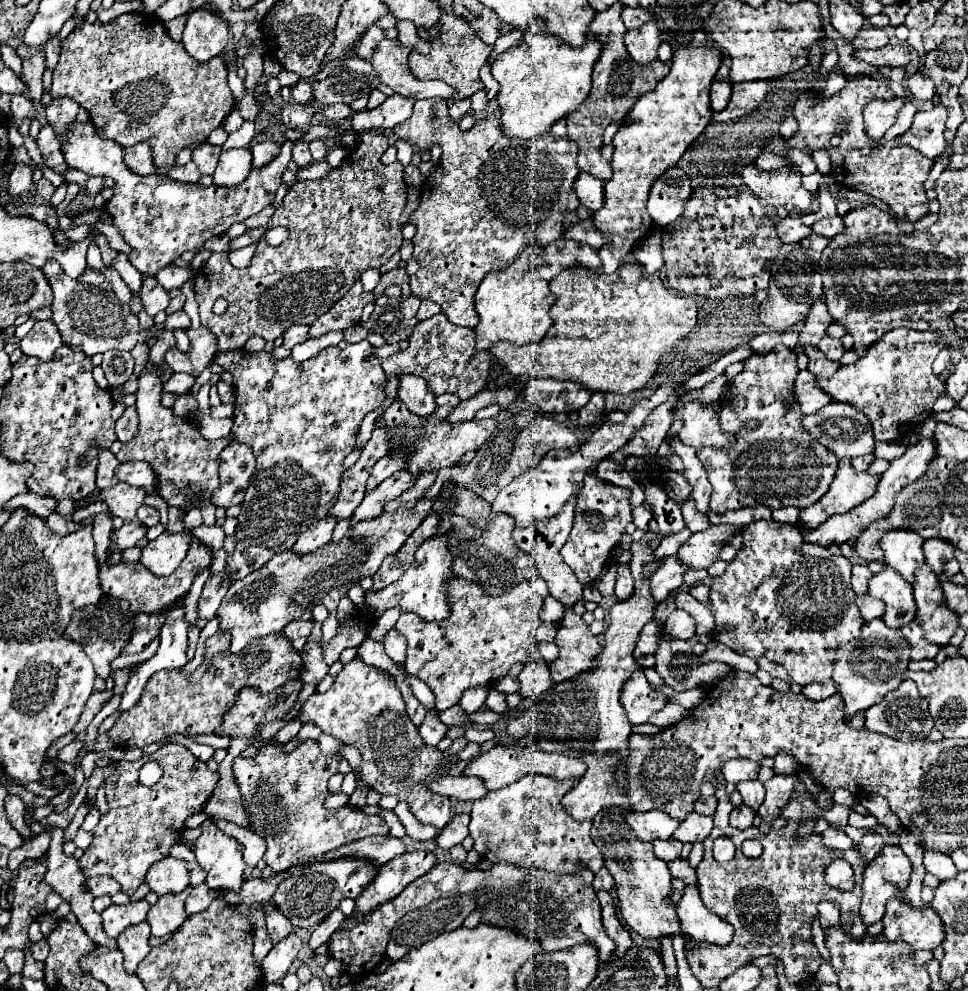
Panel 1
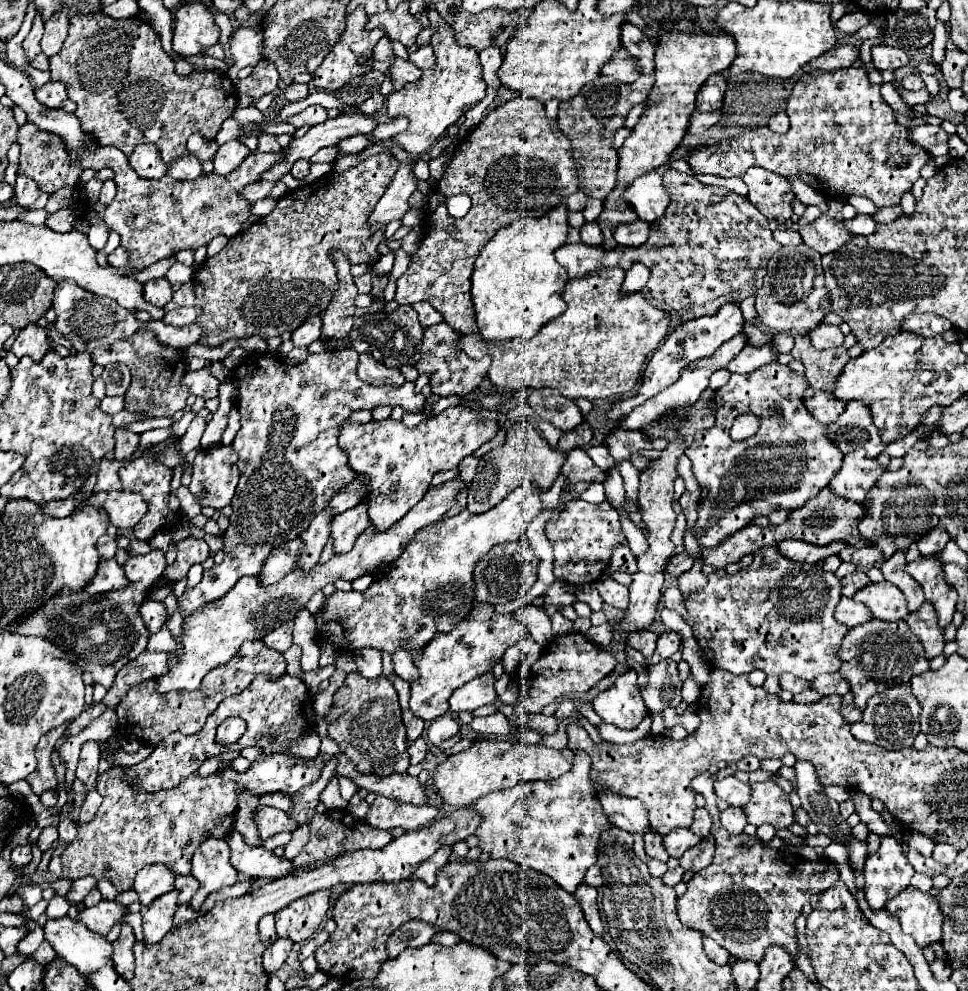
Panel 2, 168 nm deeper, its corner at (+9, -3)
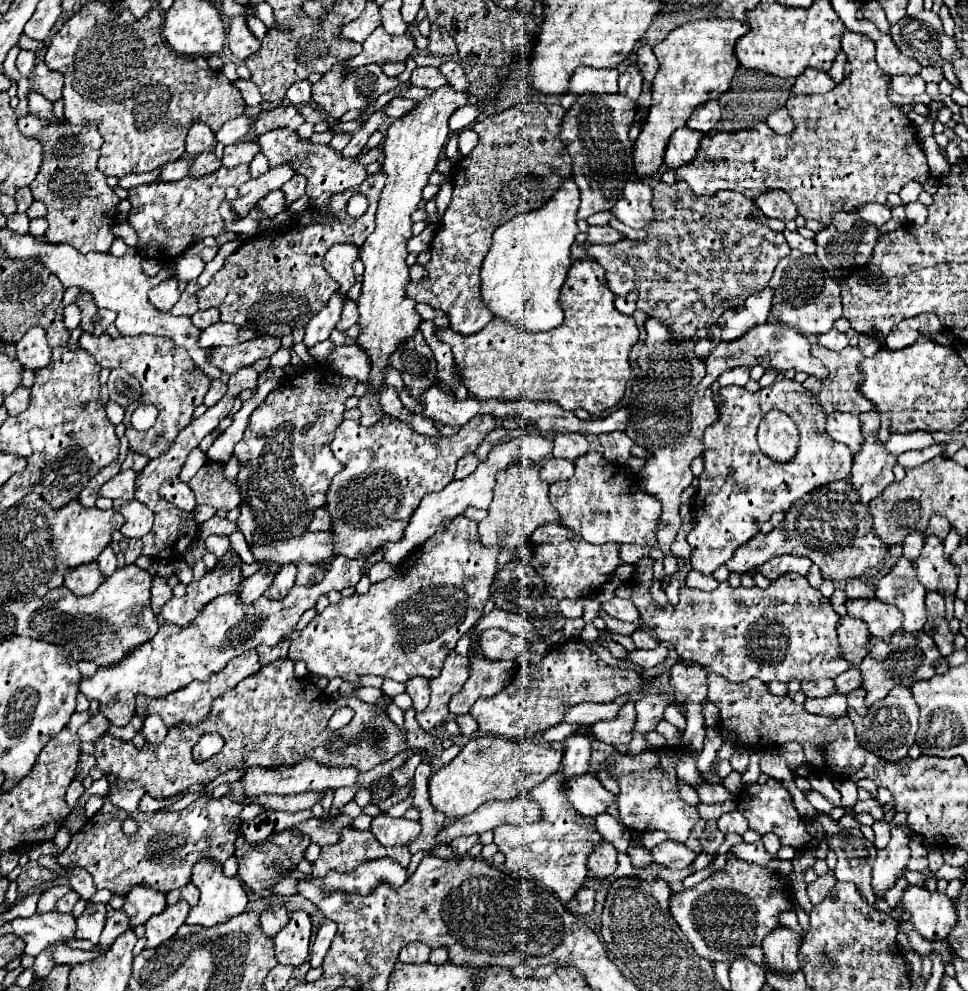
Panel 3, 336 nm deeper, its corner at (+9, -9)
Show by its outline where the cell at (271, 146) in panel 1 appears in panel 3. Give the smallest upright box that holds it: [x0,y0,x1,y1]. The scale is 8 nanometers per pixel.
[258,130,366,208]

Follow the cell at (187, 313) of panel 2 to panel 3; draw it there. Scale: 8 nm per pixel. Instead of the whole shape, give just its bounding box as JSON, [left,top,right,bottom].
[192,308,220,330]

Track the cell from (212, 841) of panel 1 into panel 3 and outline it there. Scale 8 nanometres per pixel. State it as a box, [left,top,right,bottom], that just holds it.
[186,858,248,926]

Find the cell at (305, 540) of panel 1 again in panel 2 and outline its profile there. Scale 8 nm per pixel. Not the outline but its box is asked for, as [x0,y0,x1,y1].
[258,540,300,586]

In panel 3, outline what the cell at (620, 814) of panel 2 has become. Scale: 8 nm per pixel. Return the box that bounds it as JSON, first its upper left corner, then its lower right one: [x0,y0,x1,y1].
[564,774,614,818]

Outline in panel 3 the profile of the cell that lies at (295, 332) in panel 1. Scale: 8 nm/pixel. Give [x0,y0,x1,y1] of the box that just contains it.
[302,292,342,348]

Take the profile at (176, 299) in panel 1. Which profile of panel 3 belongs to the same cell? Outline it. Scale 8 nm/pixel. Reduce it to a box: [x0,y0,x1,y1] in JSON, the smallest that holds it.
[170,292,198,316]

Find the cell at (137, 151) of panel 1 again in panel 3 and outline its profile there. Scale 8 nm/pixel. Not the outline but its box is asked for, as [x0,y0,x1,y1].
[160,158,192,182]

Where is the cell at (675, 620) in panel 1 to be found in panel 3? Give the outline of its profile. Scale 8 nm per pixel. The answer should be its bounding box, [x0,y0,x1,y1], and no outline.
[626,644,668,668]

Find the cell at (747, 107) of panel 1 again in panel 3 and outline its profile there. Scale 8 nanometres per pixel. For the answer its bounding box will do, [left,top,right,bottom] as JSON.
[664,126,704,168]

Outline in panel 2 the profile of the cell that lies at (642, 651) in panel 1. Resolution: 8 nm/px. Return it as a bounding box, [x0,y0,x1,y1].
[628,630,658,658]

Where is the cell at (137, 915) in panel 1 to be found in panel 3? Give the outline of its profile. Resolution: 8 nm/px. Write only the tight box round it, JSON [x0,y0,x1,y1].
[76,902,106,944]

